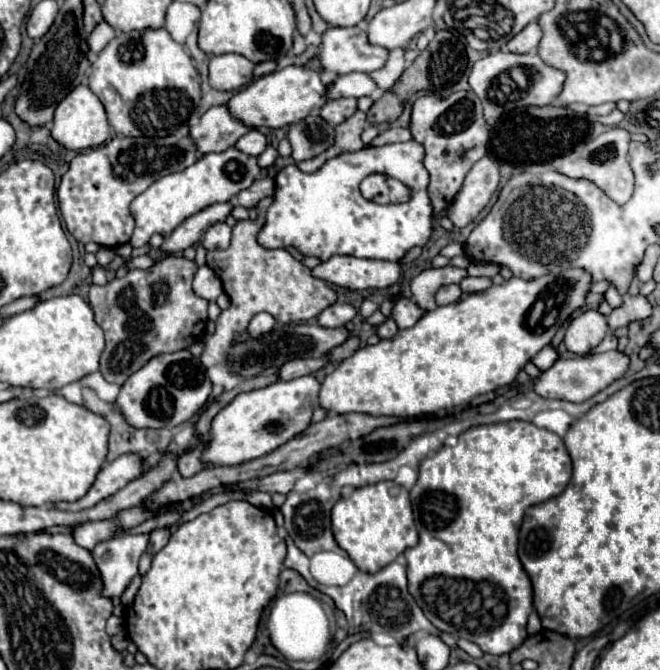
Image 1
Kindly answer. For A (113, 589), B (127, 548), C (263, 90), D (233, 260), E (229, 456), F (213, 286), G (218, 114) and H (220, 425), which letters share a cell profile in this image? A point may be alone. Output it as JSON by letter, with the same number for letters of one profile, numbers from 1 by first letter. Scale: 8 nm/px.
{"A":1,"B":1,"C":2,"D":3,"E":4,"F":5,"G":6,"H":4}

